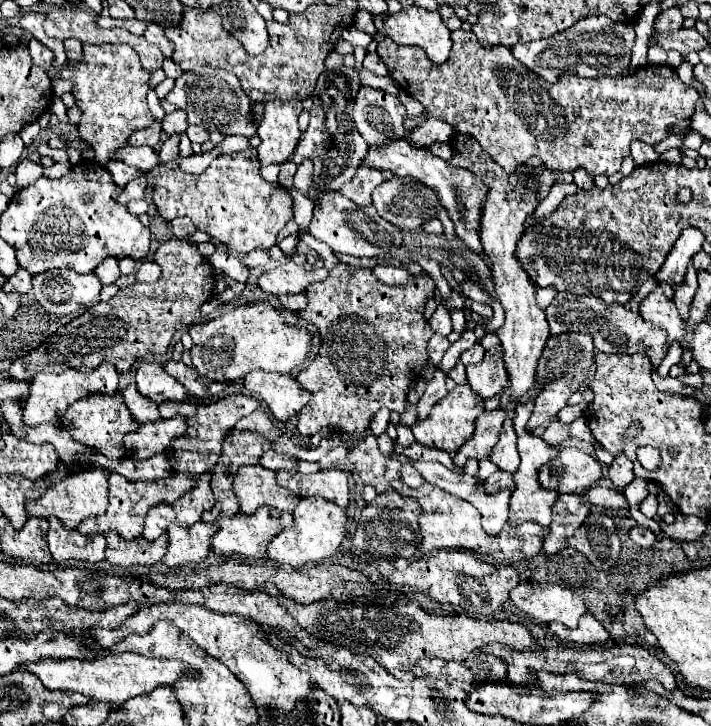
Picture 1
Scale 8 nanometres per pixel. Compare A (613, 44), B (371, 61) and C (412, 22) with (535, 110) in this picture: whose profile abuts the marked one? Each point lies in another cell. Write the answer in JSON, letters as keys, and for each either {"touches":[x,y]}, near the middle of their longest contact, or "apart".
{"A":{"touches":[561,77]},"B":{"touches":[382,61]},"C":{"touches":[423,49]}}

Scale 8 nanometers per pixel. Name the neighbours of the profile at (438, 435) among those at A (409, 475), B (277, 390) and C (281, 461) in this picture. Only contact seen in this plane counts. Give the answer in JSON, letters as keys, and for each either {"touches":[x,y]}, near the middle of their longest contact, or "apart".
{"A":"apart","B":"apart","C":"apart"}

